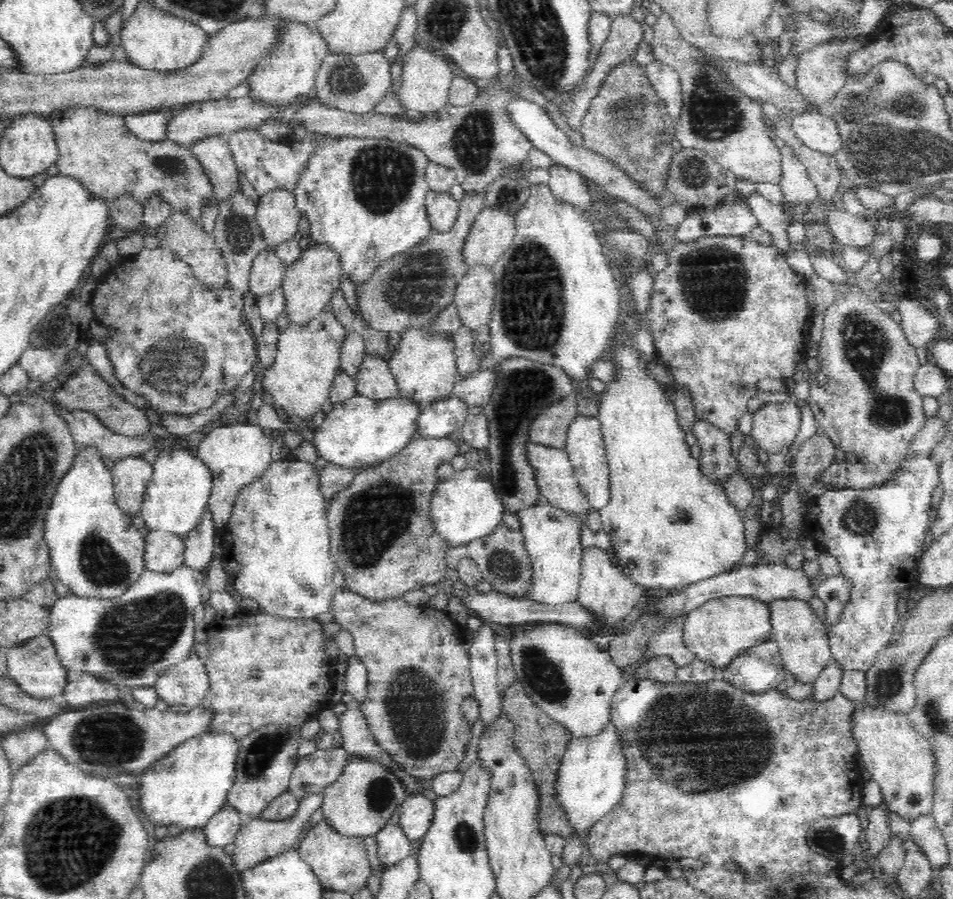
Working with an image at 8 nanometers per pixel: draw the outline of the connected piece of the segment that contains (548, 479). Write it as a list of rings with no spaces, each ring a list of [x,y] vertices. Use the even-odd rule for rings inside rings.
[[[526,440],[522,443],[522,451],[526,463],[534,473],[539,497],[548,500],[552,505],[582,513],[584,521],[586,521],[586,510],[590,505],[578,487],[565,449],[554,448],[551,445],[535,444],[534,441]]]

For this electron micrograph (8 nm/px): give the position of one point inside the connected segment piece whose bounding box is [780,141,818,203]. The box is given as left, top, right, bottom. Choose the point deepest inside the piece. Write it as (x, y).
(796, 184)

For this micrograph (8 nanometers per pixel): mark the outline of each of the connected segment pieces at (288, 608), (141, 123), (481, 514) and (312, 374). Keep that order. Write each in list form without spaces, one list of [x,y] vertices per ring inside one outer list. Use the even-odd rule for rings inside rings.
[[[296,456],[270,463],[258,480],[242,486],[234,498],[229,519],[219,533],[230,581],[242,598],[256,600],[261,612],[295,619],[313,618],[328,610],[331,596],[338,587],[332,582],[336,567],[331,556],[327,504],[322,491],[322,470],[314,462]]]
[[[175,107],[125,115],[126,125],[144,140],[159,141],[167,138]]]
[[[474,468],[455,472],[448,481],[439,484],[433,495],[430,514],[434,525],[449,544],[464,544],[492,534],[505,513],[490,477]]]
[[[319,312],[305,323],[289,321],[276,341],[276,352],[262,372],[262,386],[272,402],[282,407],[288,416],[313,418],[329,398],[329,388],[339,364],[339,346],[345,328],[332,312]]]

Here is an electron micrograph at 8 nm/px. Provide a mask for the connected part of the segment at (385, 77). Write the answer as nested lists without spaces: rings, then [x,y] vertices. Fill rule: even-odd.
[[[368,49],[365,53],[354,55],[344,51],[331,52],[322,61],[317,73],[317,98],[325,105],[346,111],[372,111],[389,91],[392,68],[393,62],[386,58],[382,49]]]

